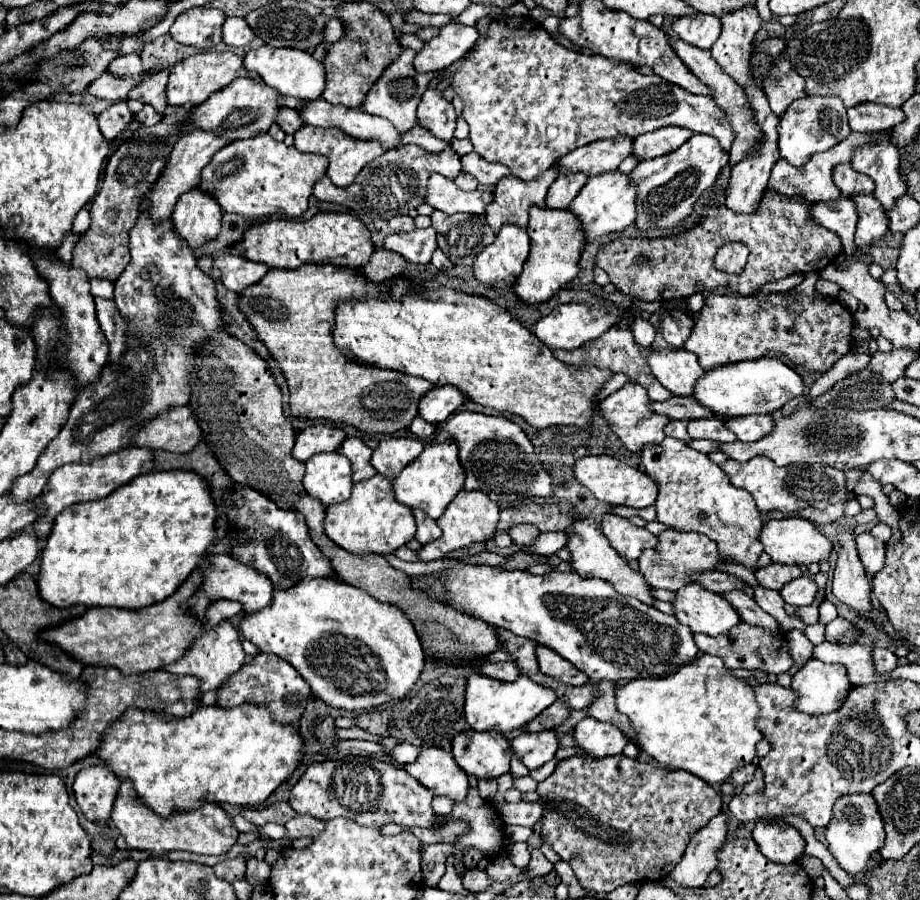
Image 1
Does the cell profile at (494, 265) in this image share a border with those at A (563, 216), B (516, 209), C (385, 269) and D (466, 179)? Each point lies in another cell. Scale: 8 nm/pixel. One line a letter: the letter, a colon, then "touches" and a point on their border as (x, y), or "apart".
A: touches (525, 259)
B: touches (513, 224)
C: apart
D: apart

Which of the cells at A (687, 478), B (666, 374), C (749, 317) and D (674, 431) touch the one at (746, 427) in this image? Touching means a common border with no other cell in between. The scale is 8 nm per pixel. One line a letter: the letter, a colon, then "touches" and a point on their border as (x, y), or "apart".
A: apart
B: apart
C: apart
D: apart

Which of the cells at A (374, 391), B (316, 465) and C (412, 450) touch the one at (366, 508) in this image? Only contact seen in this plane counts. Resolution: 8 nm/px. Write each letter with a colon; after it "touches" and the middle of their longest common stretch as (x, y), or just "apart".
A: apart
B: touches (345, 499)
C: touches (385, 476)

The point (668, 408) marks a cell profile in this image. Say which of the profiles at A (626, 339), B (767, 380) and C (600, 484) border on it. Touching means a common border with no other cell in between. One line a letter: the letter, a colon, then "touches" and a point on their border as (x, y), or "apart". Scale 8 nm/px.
A: touches (660, 400)
B: touches (702, 405)
C: apart

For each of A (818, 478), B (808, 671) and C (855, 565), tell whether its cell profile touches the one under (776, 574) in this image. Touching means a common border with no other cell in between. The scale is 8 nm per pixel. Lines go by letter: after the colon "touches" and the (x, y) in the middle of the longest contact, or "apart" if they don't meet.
A: apart
B: apart
C: apart

